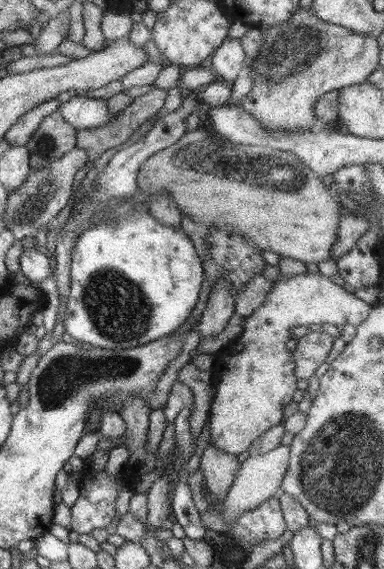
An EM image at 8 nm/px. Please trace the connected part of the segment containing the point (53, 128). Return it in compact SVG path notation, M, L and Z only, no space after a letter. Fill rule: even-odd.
M57 109L44 118L25 146L29 151L30 165L33 169L42 169L76 145L77 129L62 118Z

